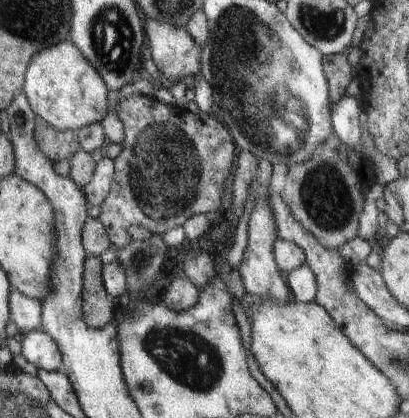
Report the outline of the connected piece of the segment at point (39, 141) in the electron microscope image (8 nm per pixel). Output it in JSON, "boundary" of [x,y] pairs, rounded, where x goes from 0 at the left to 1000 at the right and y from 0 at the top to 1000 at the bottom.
{"boundary":[[[95,278],[86,282],[86,342],[95,361],[125,388],[169,383],[193,359],[193,342],[181,311],[142,316]]]}

